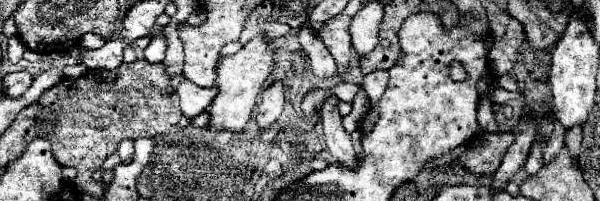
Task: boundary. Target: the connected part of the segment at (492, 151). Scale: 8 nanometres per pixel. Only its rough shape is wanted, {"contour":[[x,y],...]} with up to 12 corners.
{"contour":[[515,134],[473,144],[459,164],[475,176],[493,174]]}

